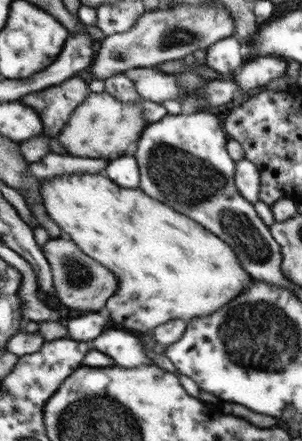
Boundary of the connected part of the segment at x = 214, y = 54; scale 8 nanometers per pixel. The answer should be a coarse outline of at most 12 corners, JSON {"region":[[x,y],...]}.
{"region":[[234,36],[206,48],[204,64],[222,76],[244,64]]}

